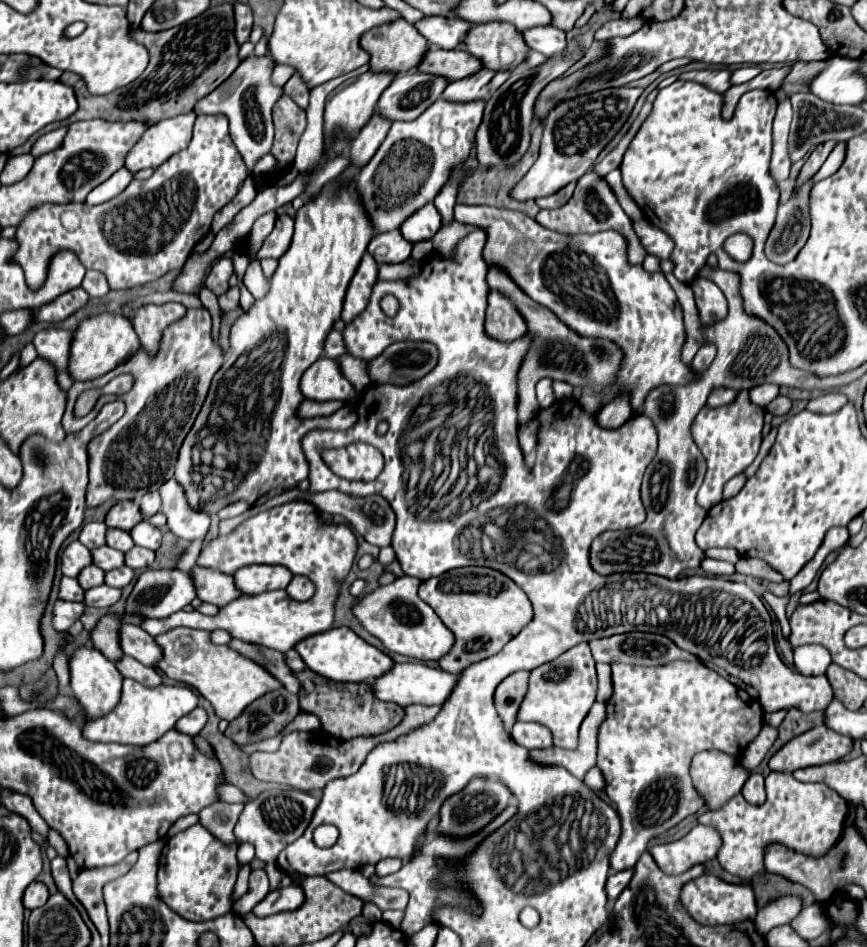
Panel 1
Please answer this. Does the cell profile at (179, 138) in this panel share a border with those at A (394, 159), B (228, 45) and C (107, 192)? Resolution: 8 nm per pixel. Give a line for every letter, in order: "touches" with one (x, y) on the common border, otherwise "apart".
A: apart
B: touches (169, 118)
C: touches (128, 170)

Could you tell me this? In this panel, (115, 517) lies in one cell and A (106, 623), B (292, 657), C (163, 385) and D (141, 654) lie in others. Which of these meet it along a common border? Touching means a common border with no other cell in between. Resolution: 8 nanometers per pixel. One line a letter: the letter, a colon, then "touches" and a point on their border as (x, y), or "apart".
A: apart
B: apart
C: touches (129, 499)
D: apart

